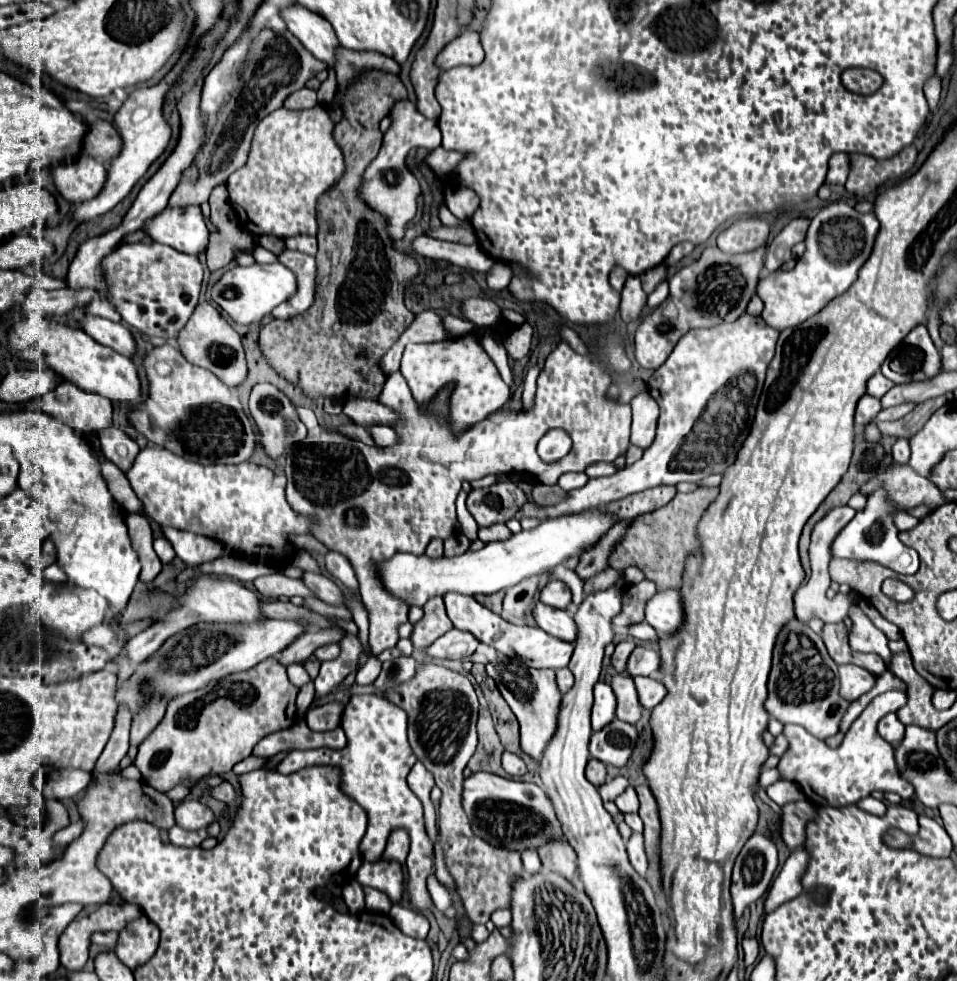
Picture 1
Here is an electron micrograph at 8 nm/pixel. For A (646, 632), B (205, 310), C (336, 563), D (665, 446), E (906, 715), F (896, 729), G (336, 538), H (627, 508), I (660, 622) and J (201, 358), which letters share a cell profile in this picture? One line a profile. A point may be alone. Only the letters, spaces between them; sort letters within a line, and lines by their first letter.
A
B J
C
D
E
F
G
H
I

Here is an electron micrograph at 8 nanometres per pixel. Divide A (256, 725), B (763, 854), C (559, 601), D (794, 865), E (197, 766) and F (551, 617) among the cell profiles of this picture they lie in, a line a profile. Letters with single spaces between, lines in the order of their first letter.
A E
B
C
D
F

